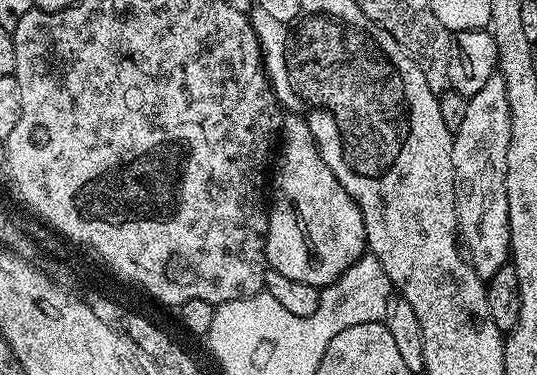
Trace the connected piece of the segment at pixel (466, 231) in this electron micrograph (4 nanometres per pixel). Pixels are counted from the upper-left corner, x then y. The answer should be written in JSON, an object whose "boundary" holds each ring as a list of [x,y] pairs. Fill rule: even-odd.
{"boundary":[[[498,73],[492,75],[478,93],[467,98],[466,117],[452,136],[456,234],[468,262],[486,281],[509,262],[512,245],[506,193],[506,153],[510,145],[510,101],[506,97],[506,81]]]}

